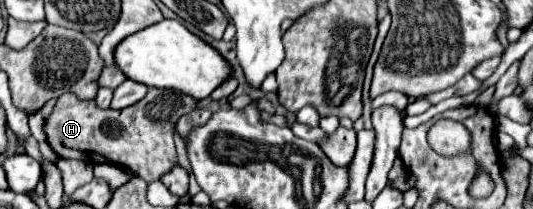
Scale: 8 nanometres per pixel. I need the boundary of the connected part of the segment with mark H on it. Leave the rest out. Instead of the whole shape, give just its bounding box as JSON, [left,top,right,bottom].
[45,89,195,183]

